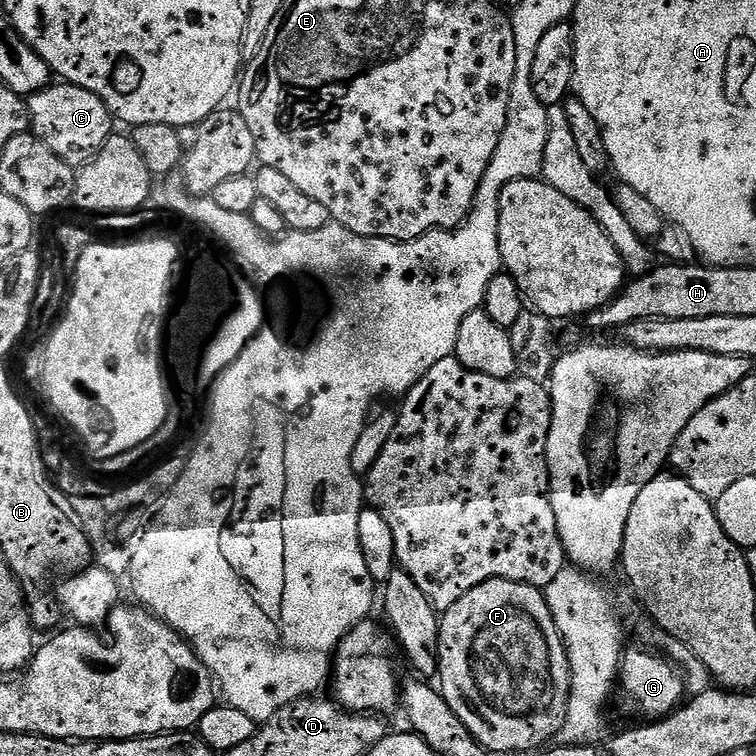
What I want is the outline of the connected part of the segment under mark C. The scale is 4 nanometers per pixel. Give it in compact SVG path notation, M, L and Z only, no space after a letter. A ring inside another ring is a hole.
M53 82L46 90L27 97L26 107L31 135L46 142L46 146L50 146L50 150L54 150L62 162L77 170L89 164L114 134L112 111L98 94L90 94L90 90L82 86Z

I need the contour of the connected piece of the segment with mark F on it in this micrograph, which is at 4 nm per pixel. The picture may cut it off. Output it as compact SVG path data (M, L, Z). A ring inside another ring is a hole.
M487 580L462 594L440 616L439 680L438 691L446 698L450 710L458 714L466 730L489 753L532 752L552 742L547 740L559 737L568 709L572 675L564 639L554 626L543 591L513 580Z

